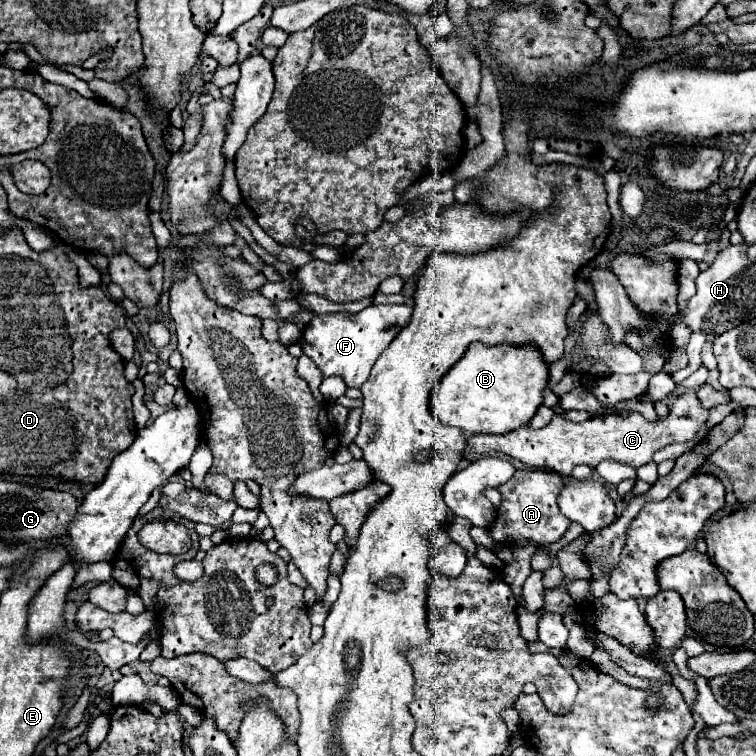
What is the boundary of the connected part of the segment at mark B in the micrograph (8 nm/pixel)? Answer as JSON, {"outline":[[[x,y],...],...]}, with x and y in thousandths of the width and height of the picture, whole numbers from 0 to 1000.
{"outline":[[[635,452],[622,455],[608,479],[603,479],[590,497],[579,505],[577,521],[569,524],[569,545],[587,563],[603,563],[619,574],[669,574],[701,558],[717,534],[717,513],[725,508],[725,481],[714,476],[709,458],[640,458]]]}

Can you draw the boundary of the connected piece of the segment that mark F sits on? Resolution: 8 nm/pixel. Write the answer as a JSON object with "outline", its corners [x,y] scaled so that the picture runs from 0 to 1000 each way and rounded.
{"outline":[[[511,402],[487,405],[474,415],[426,415],[415,418],[402,437],[397,450],[399,466],[415,476],[429,497],[447,495],[463,513],[476,513],[511,458],[524,447],[524,442],[540,429],[545,405],[540,402]]]}

